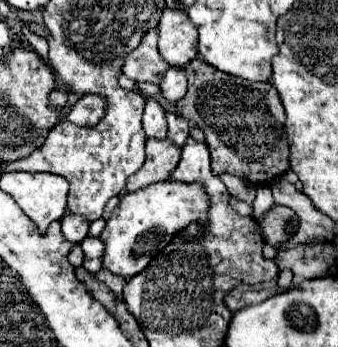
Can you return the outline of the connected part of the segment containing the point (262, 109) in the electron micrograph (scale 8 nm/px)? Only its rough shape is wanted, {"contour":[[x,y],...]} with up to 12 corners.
{"contour":[[184,67],[176,113],[204,131],[214,175],[290,169],[268,81]]}

